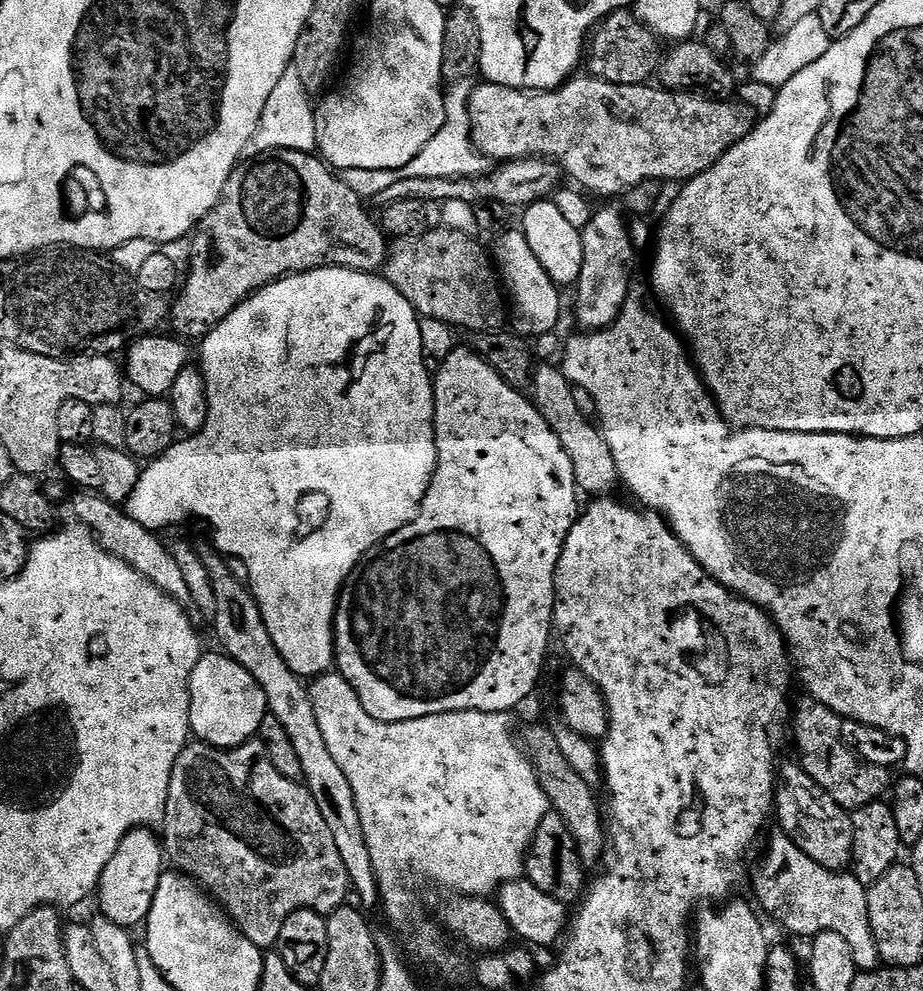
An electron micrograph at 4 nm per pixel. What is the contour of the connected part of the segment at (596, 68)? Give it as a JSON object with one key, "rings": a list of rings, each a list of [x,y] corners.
{"rings":[[[621,10],[611,12],[607,18],[601,20],[590,33],[590,39],[586,44],[586,68],[591,75],[610,82],[611,84],[643,84],[651,81],[657,75],[662,59],[661,41],[651,28],[646,27],[638,19],[635,11]]]}

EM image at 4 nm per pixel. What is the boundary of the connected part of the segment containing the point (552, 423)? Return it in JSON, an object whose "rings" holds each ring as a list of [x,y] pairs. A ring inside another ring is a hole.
{"rings":[[[544,364],[535,369],[530,381],[530,404],[535,415],[546,418],[546,426],[558,434],[558,442],[562,442],[562,450],[566,450],[570,458],[570,466],[574,466],[576,487],[581,493],[589,492],[589,497],[604,498],[618,488],[620,475],[618,466],[614,466],[614,458],[610,454],[610,446],[606,446],[604,434],[589,417],[578,410],[574,403],[574,385],[565,378],[559,367],[551,368]]]}

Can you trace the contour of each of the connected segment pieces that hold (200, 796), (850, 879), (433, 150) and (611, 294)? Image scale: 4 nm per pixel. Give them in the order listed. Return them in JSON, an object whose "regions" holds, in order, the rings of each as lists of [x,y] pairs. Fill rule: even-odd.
{"regions":[[[[250,738],[245,744],[240,744],[236,748],[215,748],[212,744],[203,742],[189,742],[185,746],[182,754],[178,754],[178,762],[174,762],[174,770],[170,774],[170,790],[166,798],[162,825],[162,847],[171,867],[183,872],[185,876],[192,877],[227,912],[240,932],[246,934],[246,938],[250,938],[250,942],[254,942],[254,946],[262,950],[272,950],[277,947],[282,926],[286,926],[286,918],[290,918],[290,914],[309,908],[326,918],[334,910],[345,907],[347,900],[344,899],[347,898],[348,892],[350,896],[346,862],[342,862],[342,854],[338,854],[334,834],[330,834],[330,826],[326,826],[326,821],[318,810],[318,802],[314,802],[314,798],[301,781],[282,778],[282,774],[274,770],[274,762],[270,762],[270,754],[258,738]]],[[[779,830],[773,831],[774,834],[768,840],[768,849],[764,852],[764,861],[757,866],[756,869],[751,869],[750,872],[750,884],[752,880],[752,888],[756,891],[755,903],[759,905],[761,909],[765,908],[782,927],[788,932],[793,932],[796,936],[805,936],[805,938],[811,938],[817,936],[820,932],[833,932],[834,934],[842,934],[842,938],[846,938],[846,942],[850,945],[850,950],[854,954],[854,962],[857,969],[860,972],[875,972],[877,968],[881,967],[882,961],[878,954],[878,946],[874,942],[874,934],[870,930],[870,918],[868,917],[868,888],[862,882],[858,882],[858,878],[851,874],[845,874],[844,872],[831,872],[826,870],[826,866],[818,866],[818,862],[814,862],[814,858],[809,858],[807,854],[802,854],[802,850],[798,850],[798,846],[794,846],[792,839],[787,834]]],[[[456,82],[447,89],[444,105],[446,106],[446,122],[426,146],[406,166],[398,170],[354,170],[345,168],[342,179],[354,194],[358,194],[365,202],[375,201],[394,182],[402,182],[406,178],[480,178],[485,175],[485,157],[481,156],[472,142],[470,130],[470,114],[468,113],[468,99],[472,93],[473,85],[468,82]]],[[[614,206],[602,210],[597,209],[589,224],[581,231],[582,236],[582,274],[576,285],[576,300],[574,314],[583,331],[600,331],[608,328],[617,320],[618,314],[630,298],[630,282],[628,272],[632,262],[634,243],[626,219]]]]}

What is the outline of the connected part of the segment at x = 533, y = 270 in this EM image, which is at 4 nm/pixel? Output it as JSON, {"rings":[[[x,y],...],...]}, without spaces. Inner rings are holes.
{"rings":[[[509,230],[501,232],[490,244],[490,255],[494,261],[494,267],[498,273],[498,279],[506,293],[510,312],[516,317],[511,317],[510,324],[519,335],[525,338],[532,336],[544,336],[556,328],[560,320],[560,292],[561,289],[546,274],[542,262],[530,250],[530,242],[526,242],[523,231]]]}

